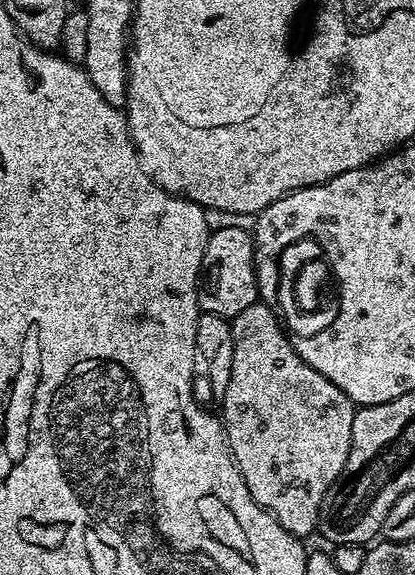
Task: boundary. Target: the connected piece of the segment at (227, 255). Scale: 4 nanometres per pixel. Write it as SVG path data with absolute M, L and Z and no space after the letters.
M246 227L222 228L211 232L203 251L203 271L199 282L199 306L202 311L234 318L260 299L255 273L255 241Z

